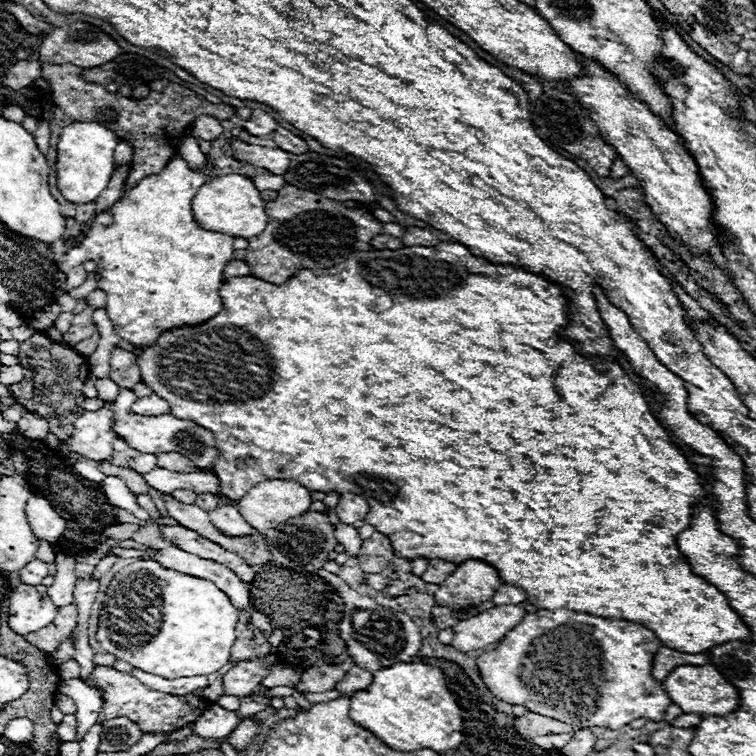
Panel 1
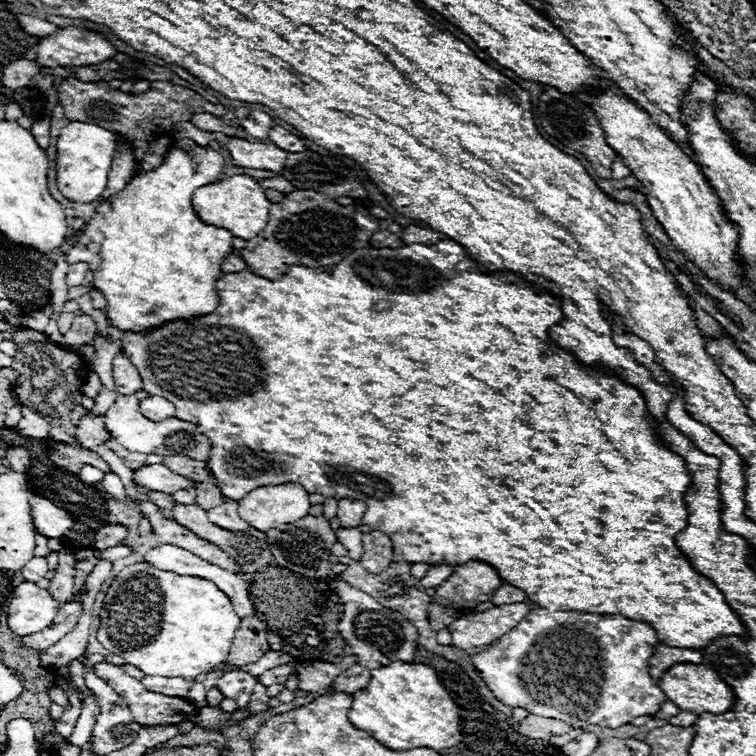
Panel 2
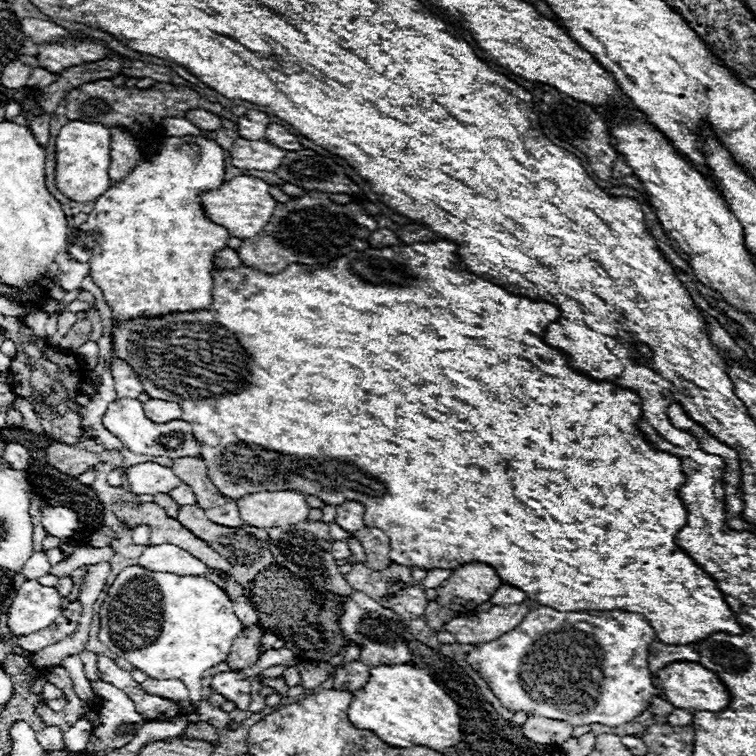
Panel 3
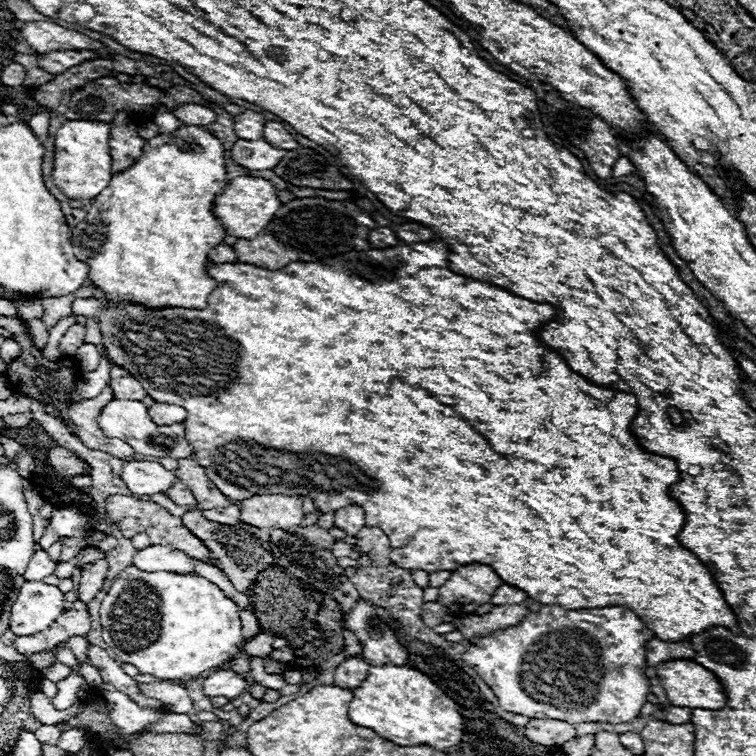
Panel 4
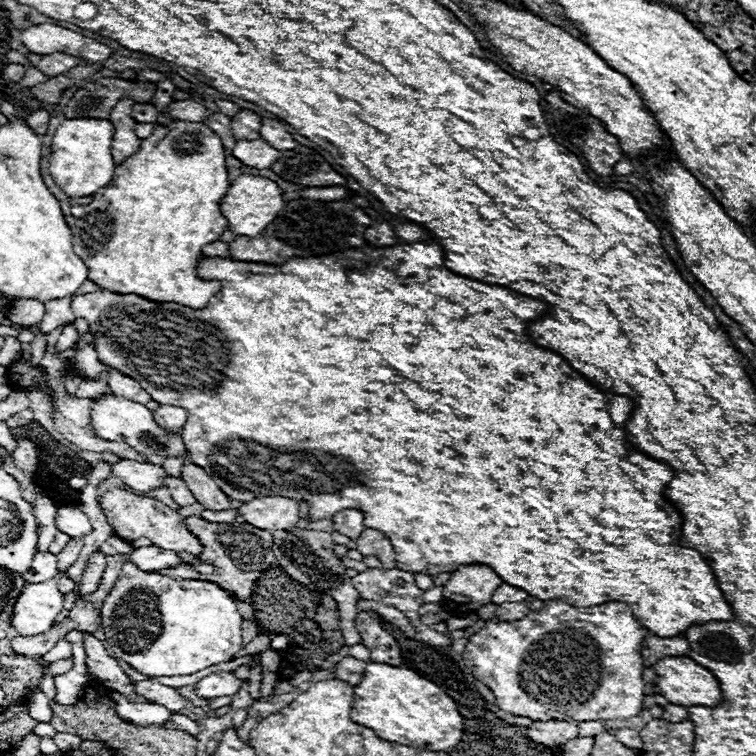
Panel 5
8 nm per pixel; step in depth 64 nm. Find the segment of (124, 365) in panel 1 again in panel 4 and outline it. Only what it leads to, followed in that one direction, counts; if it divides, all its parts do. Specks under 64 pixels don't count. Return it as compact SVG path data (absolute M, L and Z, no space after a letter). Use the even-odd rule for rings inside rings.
M112 364L112 370L110 370L110 384L116 398L142 400L146 396L142 384L130 372L126 372L122 366L116 366L116 364Z

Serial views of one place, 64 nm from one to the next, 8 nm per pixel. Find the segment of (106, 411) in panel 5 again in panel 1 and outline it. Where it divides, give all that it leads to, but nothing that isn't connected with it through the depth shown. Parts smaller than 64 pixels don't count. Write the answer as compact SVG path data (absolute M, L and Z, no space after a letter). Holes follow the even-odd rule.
M121 389L116 397L112 410L114 410L114 430L118 438L122 438L130 448L144 452L144 454L158 454L158 452L178 452L186 458L190 458L194 464L202 462L202 470L208 470L214 466L218 458L218 448L214 442L214 434L206 428L200 428L194 420L180 420L172 414L162 416L136 416L130 414L130 404L134 404L136 396L134 392Z

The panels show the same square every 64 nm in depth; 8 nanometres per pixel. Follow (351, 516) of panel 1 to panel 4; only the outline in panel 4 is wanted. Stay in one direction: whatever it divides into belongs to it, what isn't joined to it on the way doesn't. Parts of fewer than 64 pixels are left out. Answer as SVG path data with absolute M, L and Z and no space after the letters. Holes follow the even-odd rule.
M356 504L336 510L336 514L334 514L334 526L340 528L340 530L344 530L350 536L356 536L356 532L360 532L362 526L364 526L364 510L358 508Z

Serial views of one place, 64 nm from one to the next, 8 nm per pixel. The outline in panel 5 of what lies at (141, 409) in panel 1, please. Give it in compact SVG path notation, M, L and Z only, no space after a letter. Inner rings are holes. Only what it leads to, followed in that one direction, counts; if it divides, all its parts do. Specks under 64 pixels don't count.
M160 404L154 412L152 412L156 424L164 430L170 430L170 432L178 432L182 430L182 424L186 422L188 418L188 412L180 406L164 406Z

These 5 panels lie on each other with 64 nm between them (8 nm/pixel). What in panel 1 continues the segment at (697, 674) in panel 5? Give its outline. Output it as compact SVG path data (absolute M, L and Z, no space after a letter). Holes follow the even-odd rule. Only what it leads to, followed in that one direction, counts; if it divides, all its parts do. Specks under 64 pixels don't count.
M678 666L670 676L662 682L668 696L672 696L672 702L682 708L682 712L694 712L700 716L726 716L734 712L740 704L738 690L712 666Z

